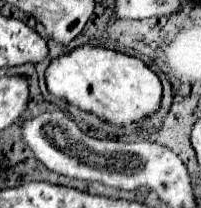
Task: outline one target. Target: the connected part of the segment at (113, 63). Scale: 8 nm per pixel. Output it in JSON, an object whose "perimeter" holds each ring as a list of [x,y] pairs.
{"perimeter":[[[80,45],[50,61],[46,73],[46,87],[54,97],[66,99],[82,111],[94,113],[104,121],[116,125],[140,123],[152,117],[162,99],[162,85],[158,75],[144,65],[142,59],[102,45]]]}

